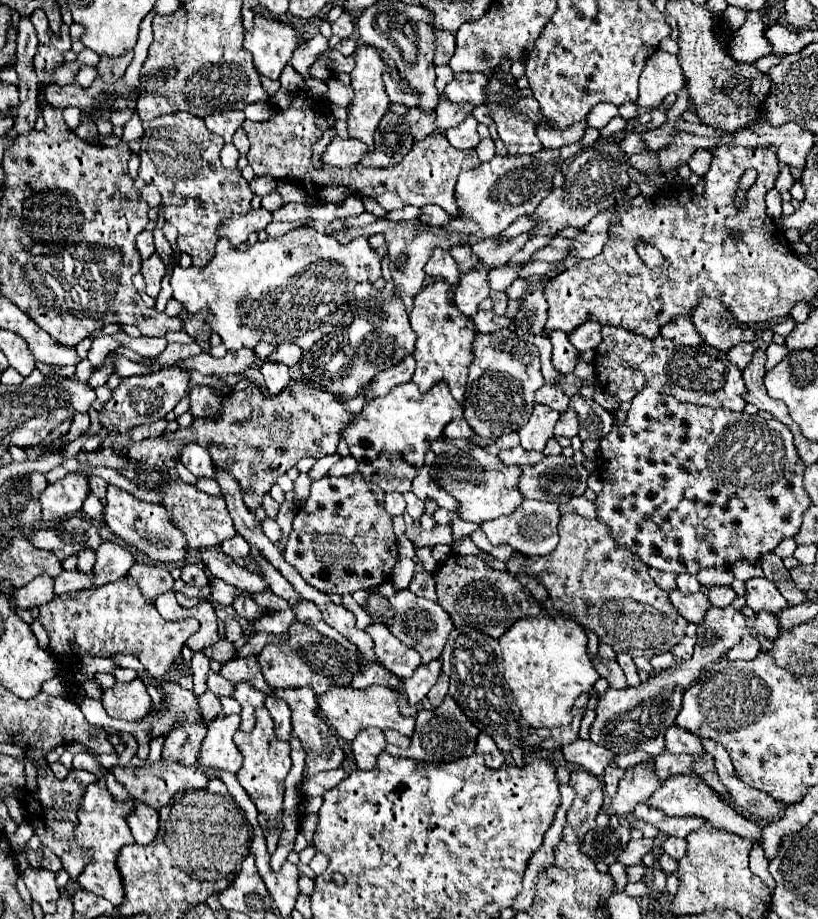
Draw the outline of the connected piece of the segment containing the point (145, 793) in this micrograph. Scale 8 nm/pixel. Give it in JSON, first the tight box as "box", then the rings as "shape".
{"box":[112,760,208,810],"shape":[[[162,760],[158,762],[158,768],[144,768],[142,772],[134,772],[132,768],[112,768],[112,774],[118,778],[118,782],[122,782],[128,792],[138,800],[144,802],[156,810],[160,810],[162,806],[166,806],[174,794],[184,792],[184,790],[200,790],[208,784],[208,776],[204,772],[200,772],[196,766],[192,768],[180,768],[180,764],[164,764]]]}

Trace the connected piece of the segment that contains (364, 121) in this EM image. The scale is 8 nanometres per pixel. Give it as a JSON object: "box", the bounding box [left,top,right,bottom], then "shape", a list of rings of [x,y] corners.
{"box":[348,46,390,152],"shape":[[[362,46],[356,50],[356,68],[350,74],[354,98],[348,104],[348,136],[362,140],[370,152],[374,150],[374,142],[372,142],[374,132],[376,132],[382,116],[388,112],[388,106],[390,106],[390,100],[388,100],[388,94],[384,92],[384,82],[382,82],[384,68],[386,68],[386,62],[382,60],[382,56],[378,54],[376,48]]]}

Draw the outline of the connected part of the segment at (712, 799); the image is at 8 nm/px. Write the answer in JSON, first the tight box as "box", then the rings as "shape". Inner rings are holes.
{"box":[644,776,760,842],"shape":[[[672,776],[672,778],[664,780],[662,786],[644,804],[650,808],[656,808],[656,810],[662,810],[666,816],[700,816],[700,818],[708,820],[708,824],[712,824],[714,828],[744,836],[752,842],[760,842],[760,826],[756,822],[742,818],[736,810],[732,810],[728,804],[724,804],[710,786],[706,786],[700,778],[694,778],[694,776]]]}

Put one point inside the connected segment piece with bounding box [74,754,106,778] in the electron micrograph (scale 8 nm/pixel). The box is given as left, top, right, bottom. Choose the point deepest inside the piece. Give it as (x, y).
(83, 761)

